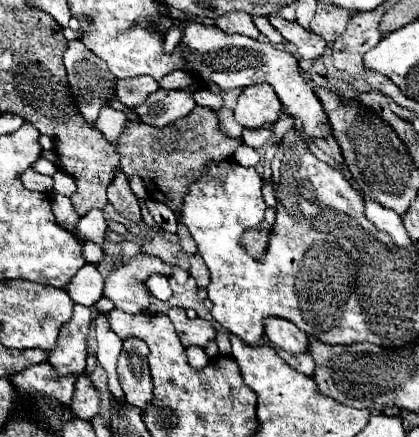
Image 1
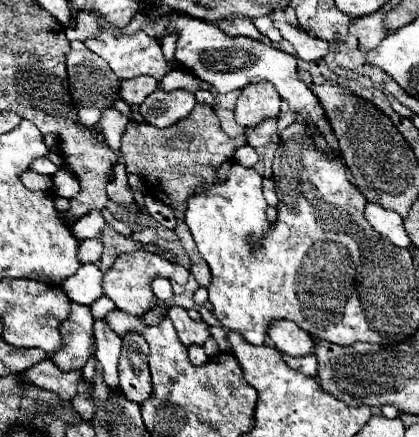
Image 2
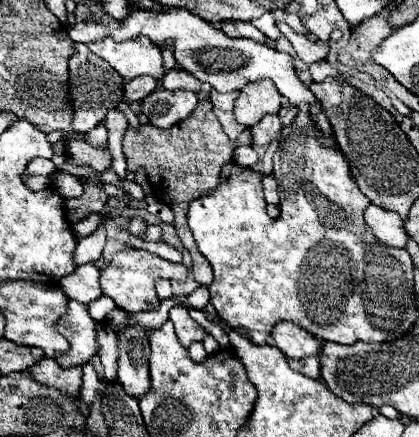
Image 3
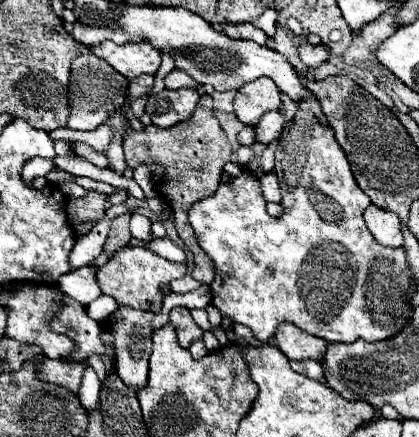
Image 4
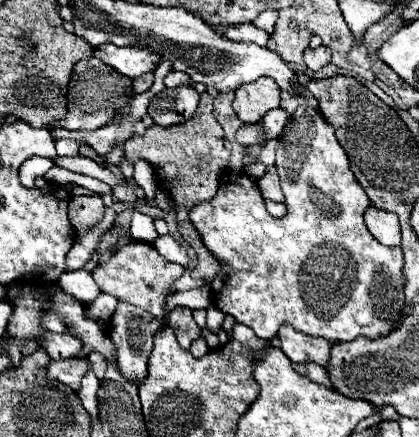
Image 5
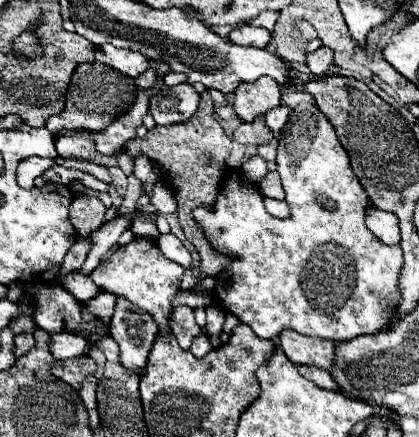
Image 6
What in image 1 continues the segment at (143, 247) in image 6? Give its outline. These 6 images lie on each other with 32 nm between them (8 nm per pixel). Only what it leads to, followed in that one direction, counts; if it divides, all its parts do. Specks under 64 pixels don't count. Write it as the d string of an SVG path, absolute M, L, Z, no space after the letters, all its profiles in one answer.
M136 254L134 258L130 260L122 260L116 264L116 268L108 274L106 278L106 284L104 284L104 294L113 301L115 308L122 310L129 314L138 314L146 312L150 305L150 290L146 288L146 280L152 276L152 274L162 274L168 278L175 278L177 282L184 284L190 277L189 273L180 268L180 266L170 266L166 262L162 262L160 258L156 256L150 256L150 254Z

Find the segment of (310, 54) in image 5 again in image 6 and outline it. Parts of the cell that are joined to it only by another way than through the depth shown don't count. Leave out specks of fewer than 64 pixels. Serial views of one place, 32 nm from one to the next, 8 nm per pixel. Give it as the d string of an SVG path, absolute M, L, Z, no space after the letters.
M318 48L314 54L308 54L306 56L306 64L308 64L308 68L310 68L310 72L312 74L316 74L316 76L320 76L320 74L324 74L328 68L332 68L334 66L334 52L330 50L330 48Z

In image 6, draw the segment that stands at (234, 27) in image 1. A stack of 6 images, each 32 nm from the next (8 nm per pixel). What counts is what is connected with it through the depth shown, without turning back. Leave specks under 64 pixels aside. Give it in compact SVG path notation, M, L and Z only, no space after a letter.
M240 26L230 32L230 40L240 46L254 46L254 48L266 48L270 42L270 30L256 28L256 26Z

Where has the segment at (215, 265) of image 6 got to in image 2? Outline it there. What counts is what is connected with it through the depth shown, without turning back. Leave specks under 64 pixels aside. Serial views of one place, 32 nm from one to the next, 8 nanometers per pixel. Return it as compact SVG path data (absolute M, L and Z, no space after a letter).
M196 104L194 112L190 112L188 118L176 122L166 130L150 124L128 124L122 136L122 156L126 162L126 172L142 174L146 178L146 186L152 190L150 194L174 210L178 218L176 236L192 258L190 272L200 286L208 286L212 282L212 274L206 266L206 260L196 250L190 228L184 222L186 202L200 188L204 188L204 184L216 184L216 170L234 156L236 148L238 144L220 128L220 122L210 104Z

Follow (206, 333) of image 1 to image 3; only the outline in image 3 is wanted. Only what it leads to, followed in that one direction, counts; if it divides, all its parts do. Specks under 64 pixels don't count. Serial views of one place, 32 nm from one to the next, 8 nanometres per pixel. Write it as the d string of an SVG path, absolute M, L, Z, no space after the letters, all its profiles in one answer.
M176 306L170 310L170 320L174 322L174 328L176 328L176 334L178 334L178 340L184 348L188 348L192 342L202 342L206 332L202 326L198 326L190 314L188 314L188 308L184 306Z

